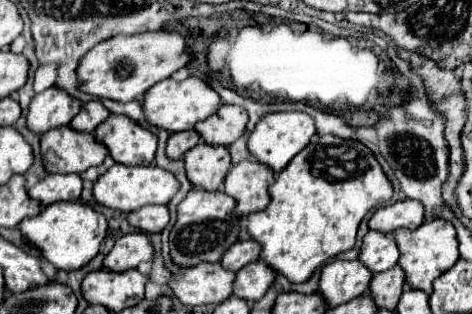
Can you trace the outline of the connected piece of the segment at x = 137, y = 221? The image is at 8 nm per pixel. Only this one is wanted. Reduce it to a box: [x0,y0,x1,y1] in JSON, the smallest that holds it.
[127,205,169,233]

